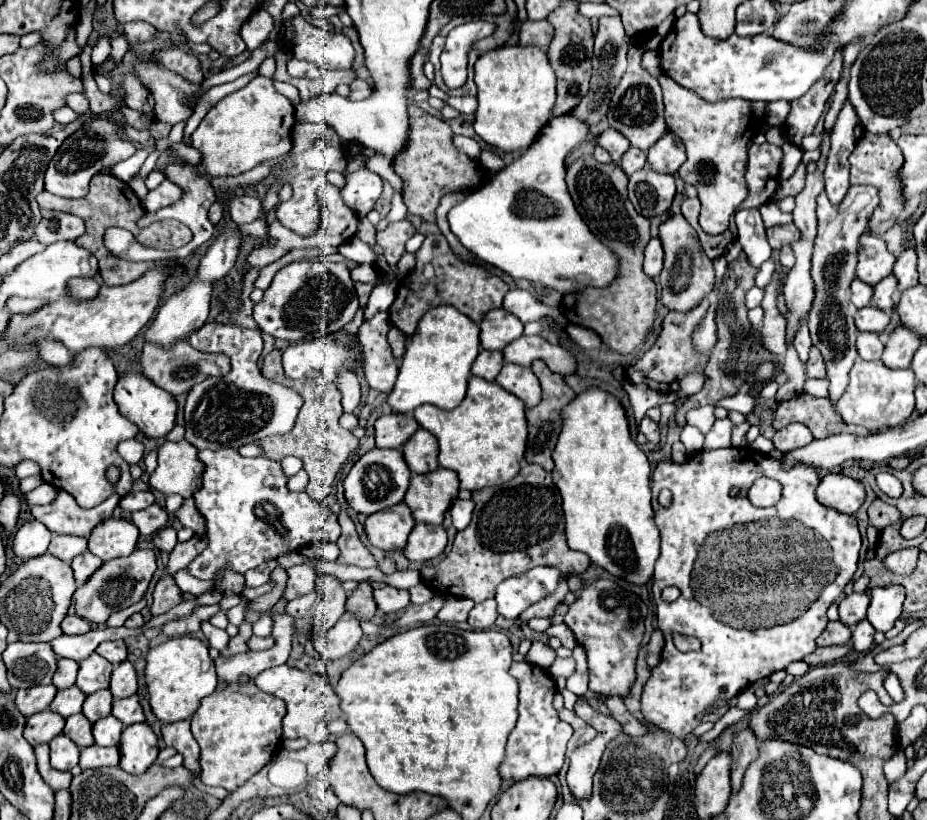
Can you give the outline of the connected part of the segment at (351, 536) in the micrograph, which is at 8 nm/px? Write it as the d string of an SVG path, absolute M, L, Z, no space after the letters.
M345 510L339 512L339 524L341 524L343 532L341 532L339 540L337 540L337 546L341 550L341 556L337 558L337 562L365 566L365 568L375 568L377 562L375 562L373 554L359 540L355 524L353 524L353 520L349 518L349 514Z

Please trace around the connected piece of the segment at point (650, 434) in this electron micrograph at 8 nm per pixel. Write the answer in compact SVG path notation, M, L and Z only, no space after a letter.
M643 418L639 430L647 436L649 442L659 442L659 426L651 418Z

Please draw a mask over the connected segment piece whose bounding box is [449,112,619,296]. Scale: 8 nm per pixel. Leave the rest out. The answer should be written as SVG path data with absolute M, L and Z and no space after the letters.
M573 112L553 116L521 158L449 210L451 232L477 260L513 278L541 284L561 296L589 286L607 288L619 276L619 256L587 228L565 186L563 160L587 136L589 124Z

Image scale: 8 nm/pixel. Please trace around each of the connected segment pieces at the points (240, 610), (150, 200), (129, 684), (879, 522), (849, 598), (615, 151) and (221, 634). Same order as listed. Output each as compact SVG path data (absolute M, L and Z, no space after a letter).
M241 594L241 596L242 596L242 602L239 605L227 611L227 617L229 618L229 623L237 627L239 627L243 622L244 609L246 605L249 603L249 600L244 595Z
M165 180L159 188L151 190L151 192L141 200L141 204L143 204L145 212L155 212L155 210L159 210L159 208L165 208L165 206L175 204L175 202L181 200L181 198L183 198L183 190L181 190L177 184L173 184L171 180Z
M121 662L119 666L115 666L113 676L111 676L111 686L109 686L113 698L127 698L131 694L137 692L137 674L131 662Z
M875 498L873 504L869 506L869 526L877 528L879 531L889 524L895 524L899 518L901 518L899 510L879 498Z
M867 592L847 594L847 596L839 602L841 622L847 624L849 628L853 628L857 622L861 622L861 620L865 618L867 606L869 606L869 596L867 596Z
M607 128L607 130L599 136L597 142L599 142L601 148L605 148L605 150L611 154L613 162L619 162L621 156L625 154L625 150L629 148L629 140L625 140L623 134L617 132L617 130L613 130L613 128Z
M203 622L203 624L201 624L201 630L203 630L203 634L205 634L209 646L213 646L213 648L217 648L217 650L223 650L223 648L227 646L229 636L227 636L225 630L215 628L215 626L211 626L209 622Z

